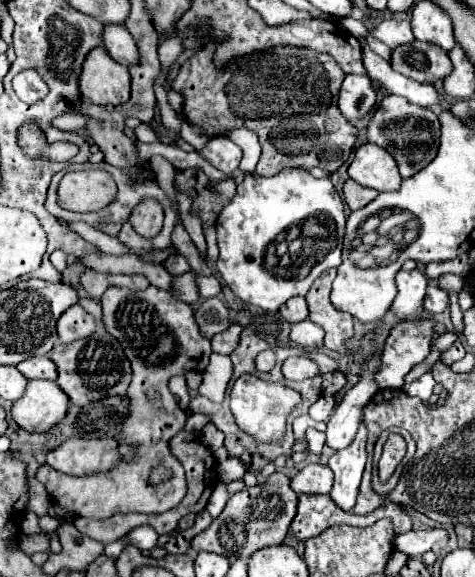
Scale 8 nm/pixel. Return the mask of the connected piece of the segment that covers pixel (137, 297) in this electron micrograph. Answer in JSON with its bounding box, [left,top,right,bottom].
[37,286,211,520]

